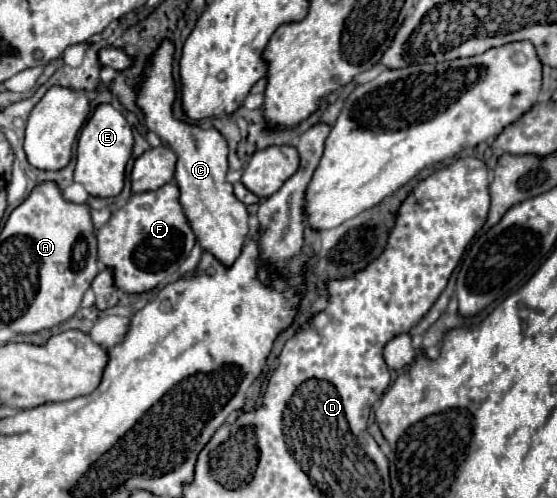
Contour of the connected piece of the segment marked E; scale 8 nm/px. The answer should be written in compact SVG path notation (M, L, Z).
M100 105L94 115L84 125L78 137L78 153L76 153L76 169L74 181L84 185L84 189L92 197L116 197L124 189L126 165L132 157L134 135L126 121L126 117L112 105Z

